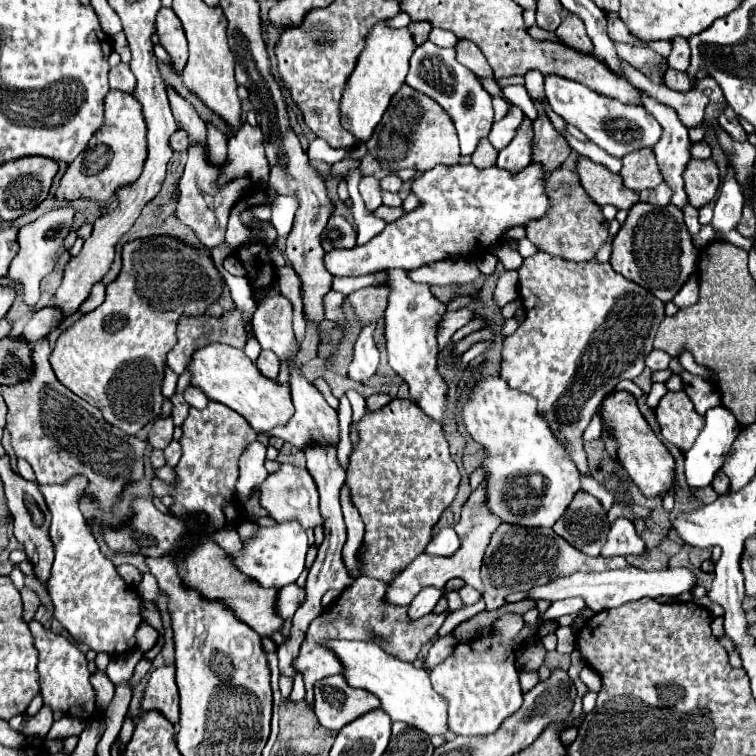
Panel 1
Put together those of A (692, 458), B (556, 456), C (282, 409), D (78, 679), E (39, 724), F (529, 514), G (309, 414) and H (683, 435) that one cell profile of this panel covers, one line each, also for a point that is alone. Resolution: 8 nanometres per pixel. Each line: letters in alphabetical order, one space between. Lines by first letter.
A
B F
C
D
E
G
H

